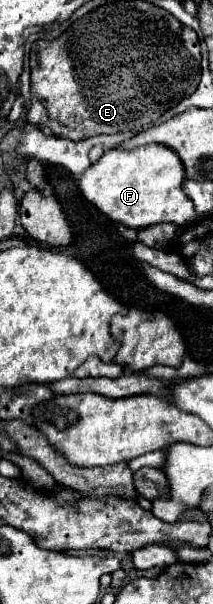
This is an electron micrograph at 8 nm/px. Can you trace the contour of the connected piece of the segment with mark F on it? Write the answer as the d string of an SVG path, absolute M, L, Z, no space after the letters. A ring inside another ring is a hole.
M147 144L135 150L111 148L95 164L91 164L79 182L79 188L87 202L113 222L125 228L143 230L153 224L171 222L177 226L189 226L197 222L197 212L189 196L181 190L185 172L179 156L161 144Z

